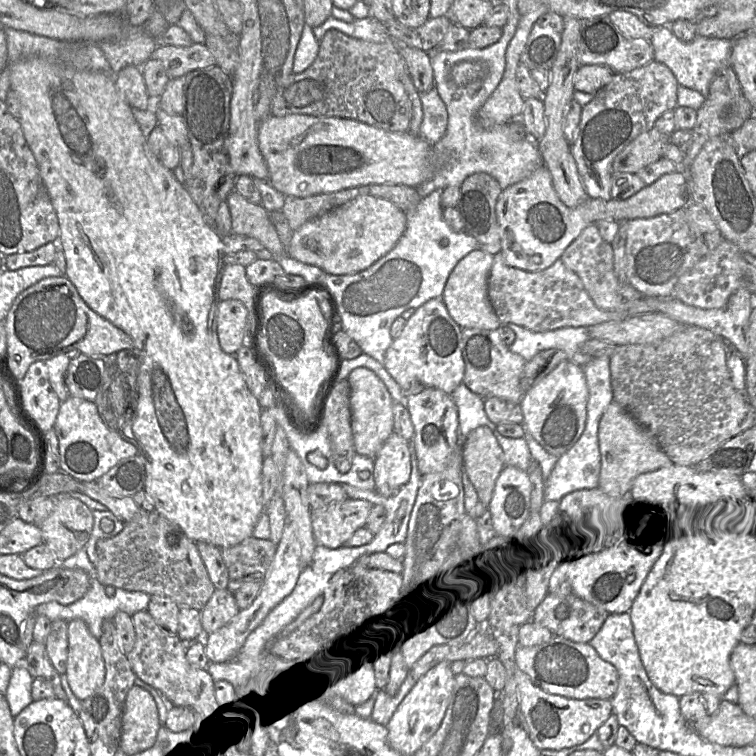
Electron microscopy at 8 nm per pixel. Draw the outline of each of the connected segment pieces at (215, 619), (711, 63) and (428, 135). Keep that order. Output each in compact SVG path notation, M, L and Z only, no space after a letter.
M215 589L210 600L201 611L204 635L214 633L233 619L239 612L234 594L228 589Z
M661 26L654 28L650 42L654 60L667 66L679 85L696 90L704 97L709 95L715 73L730 64L731 40L696 35L691 42L684 43L671 32L669 26Z
M435 87L419 94L423 119L420 125L420 137L433 146L445 134L448 122L446 106Z

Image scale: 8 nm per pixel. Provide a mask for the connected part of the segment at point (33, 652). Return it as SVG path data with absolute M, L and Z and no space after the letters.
M33 641L28 647L24 665L32 677L46 679L53 686L58 699L67 701L66 693L61 684L61 675L57 672L47 654L46 645Z

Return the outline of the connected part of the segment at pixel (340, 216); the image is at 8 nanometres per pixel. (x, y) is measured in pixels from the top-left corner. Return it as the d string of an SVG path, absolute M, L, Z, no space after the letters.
M359 196L304 223L293 232L285 254L333 275L366 270L396 245L406 229L406 213L389 200Z

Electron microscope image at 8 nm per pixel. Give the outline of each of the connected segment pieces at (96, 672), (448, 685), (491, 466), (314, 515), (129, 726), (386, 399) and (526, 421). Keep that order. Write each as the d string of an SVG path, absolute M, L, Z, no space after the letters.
M82 619L68 622L66 676L74 695L83 701L103 684L106 667L100 642Z
M441 661L416 681L386 725L388 743L394 750L404 755L414 755L415 751L437 731L449 704L454 677L451 662Z
M480 426L463 439L463 470L473 484L479 501L488 508L495 483L505 467L503 451L493 432Z
M347 498L326 507L311 509L312 531L317 545L336 549L353 533L365 527L374 505L366 500Z
M134 685L127 694L122 715L120 750L134 755L150 749L161 727L157 704L151 693Z
M358 367L348 376L350 384L351 426L356 452L375 458L394 432L393 399L382 380L370 369Z
M564 360L524 393L520 402L522 425L546 452L558 458L581 437L586 424L587 400L588 388L583 367L572 360Z

